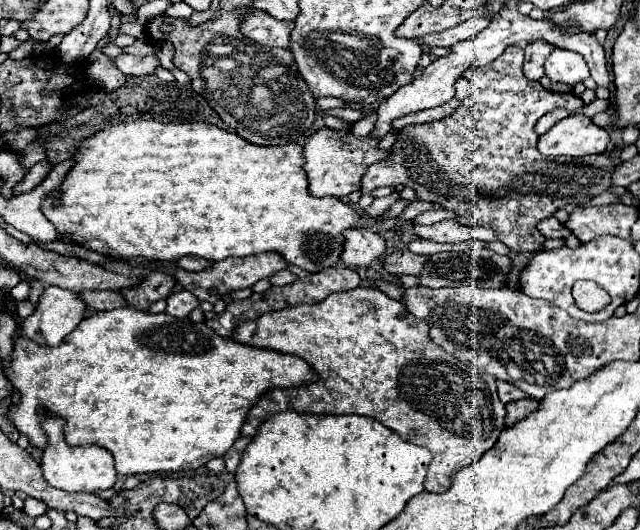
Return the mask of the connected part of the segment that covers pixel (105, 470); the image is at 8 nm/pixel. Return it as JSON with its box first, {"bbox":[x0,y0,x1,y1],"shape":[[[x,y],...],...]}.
{"bbox":[41,416,117,492],"shape":[[[45,416],[43,418],[43,430],[49,434],[49,446],[43,450],[41,458],[41,470],[45,480],[65,492],[97,492],[97,490],[109,490],[117,482],[117,470],[115,470],[115,460],[113,454],[109,454],[101,446],[69,446],[63,442],[63,418],[53,418]]]}

